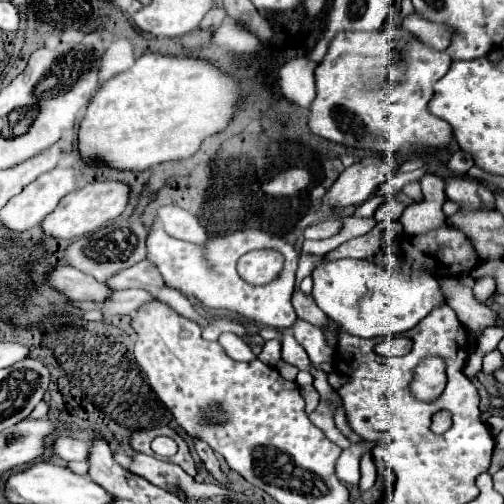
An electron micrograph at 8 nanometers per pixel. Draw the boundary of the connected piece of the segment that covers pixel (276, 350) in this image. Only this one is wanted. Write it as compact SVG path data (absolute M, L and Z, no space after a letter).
M272 339L272 341L266 341L258 359L266 365L274 365L278 359L280 359L280 339Z

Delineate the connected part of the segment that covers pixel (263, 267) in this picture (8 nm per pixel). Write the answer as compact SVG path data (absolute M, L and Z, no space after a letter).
M252 251L238 261L238 273L252 285L264 285L280 273L282 261L276 251Z

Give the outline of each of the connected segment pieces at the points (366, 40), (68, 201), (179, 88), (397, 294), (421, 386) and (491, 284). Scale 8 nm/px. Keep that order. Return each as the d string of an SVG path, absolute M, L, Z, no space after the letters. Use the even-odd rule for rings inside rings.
M392 23L372 35L360 31L336 35L324 61L316 67L318 95L310 111L310 129L330 141L368 149L386 159L398 153L404 143L446 147L452 139L450 125L432 115L428 103L434 83L446 75L450 63L448 53L416 43L412 35ZM388 53L392 53L390 61Z
M94 181L62 197L54 213L46 215L40 227L44 235L50 235L54 239L78 239L78 237L90 235L104 223L116 219L126 209L126 203L128 203L128 185L120 181Z
M146 53L128 71L114 75L90 97L78 133L80 159L86 165L98 163L116 171L144 171L164 161L190 157L200 147L204 137L228 125L238 99L238 81L204 59Z
M340 259L314 269L312 273L314 303L326 313L332 329L324 331L326 343L336 347L338 333L354 337L390 337L412 329L434 307L446 303L440 283L426 271L382 269L366 259Z
M438 355L424 357L416 369L414 379L410 383L410 393L424 403L430 403L442 395L446 387L446 365Z
M490 276L477 279L473 287L473 292L476 293L474 297L476 297L476 301L480 301L480 303L485 303L495 291L496 284Z

